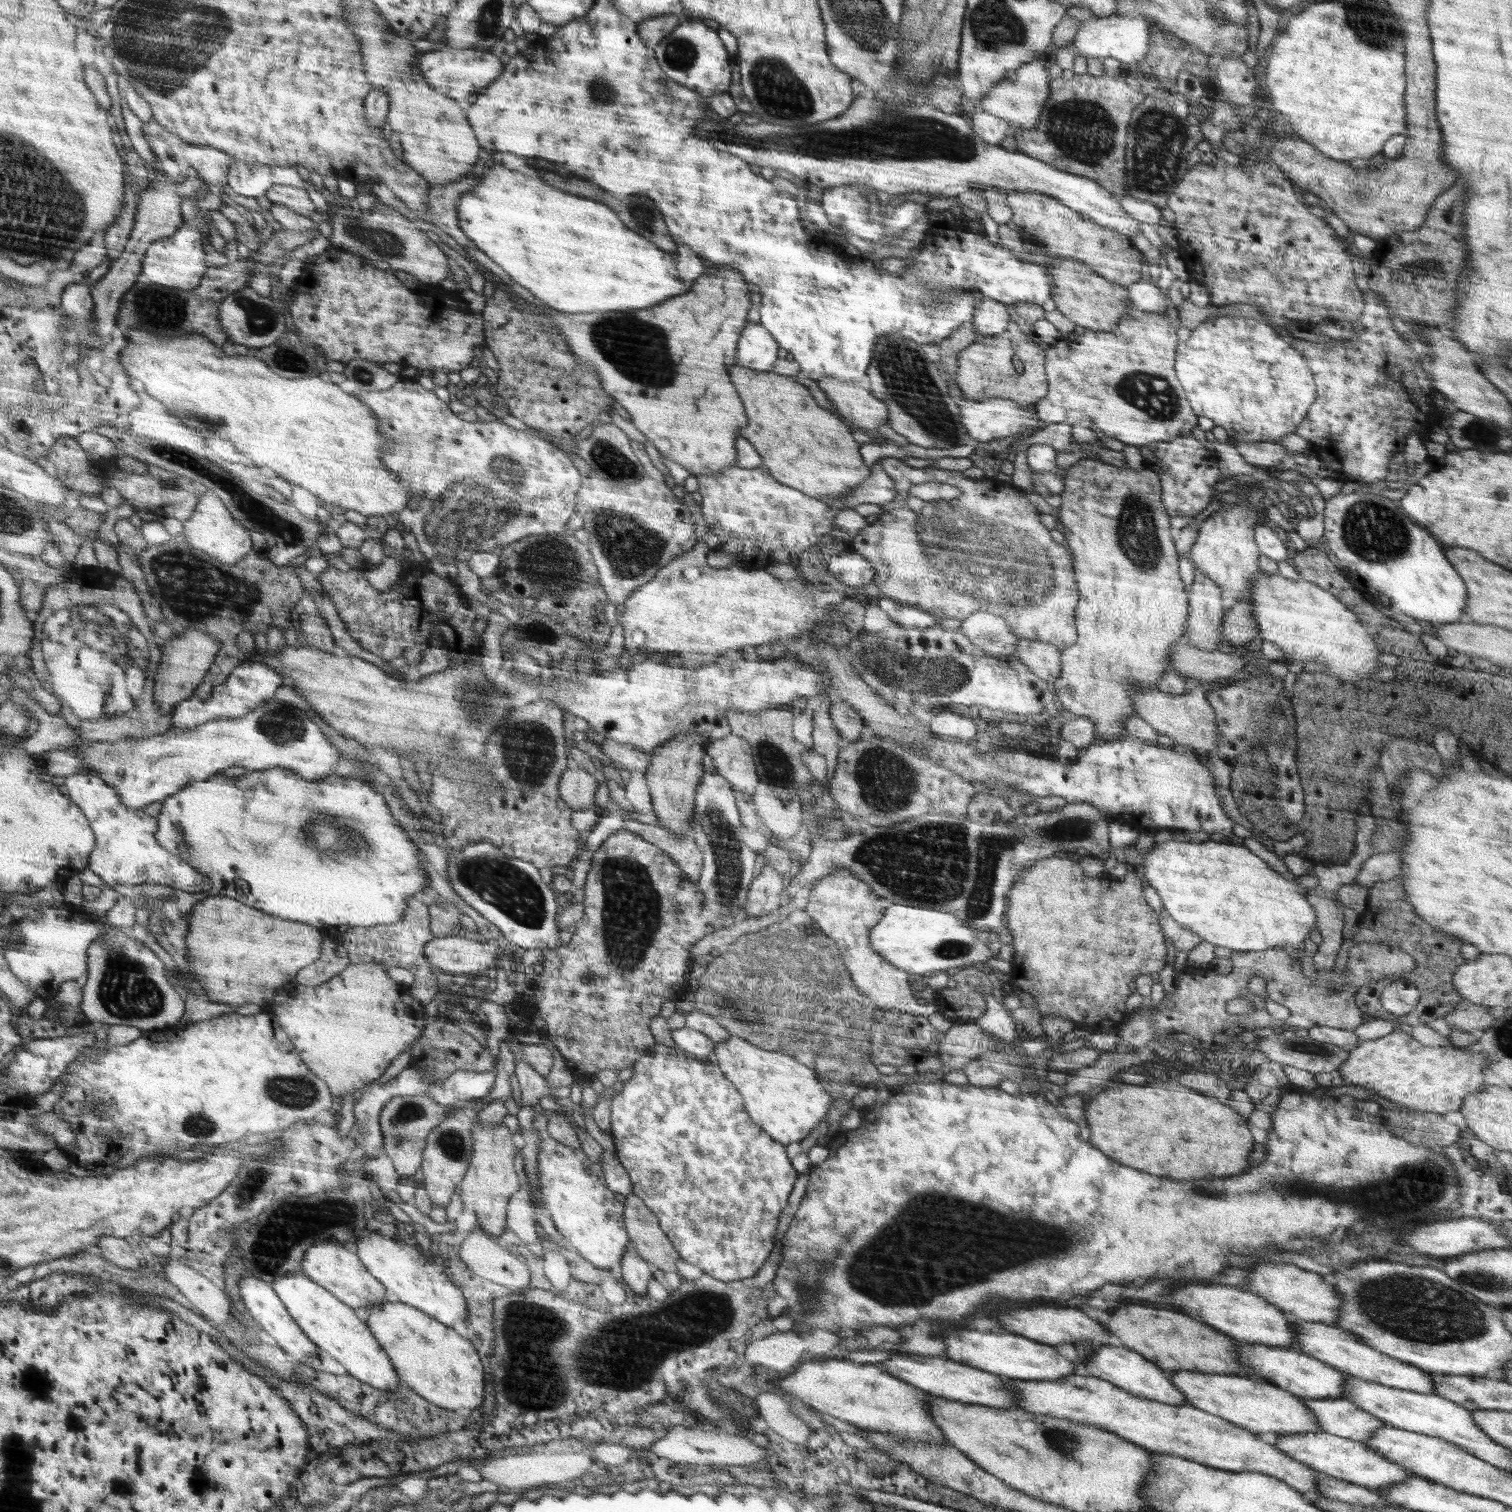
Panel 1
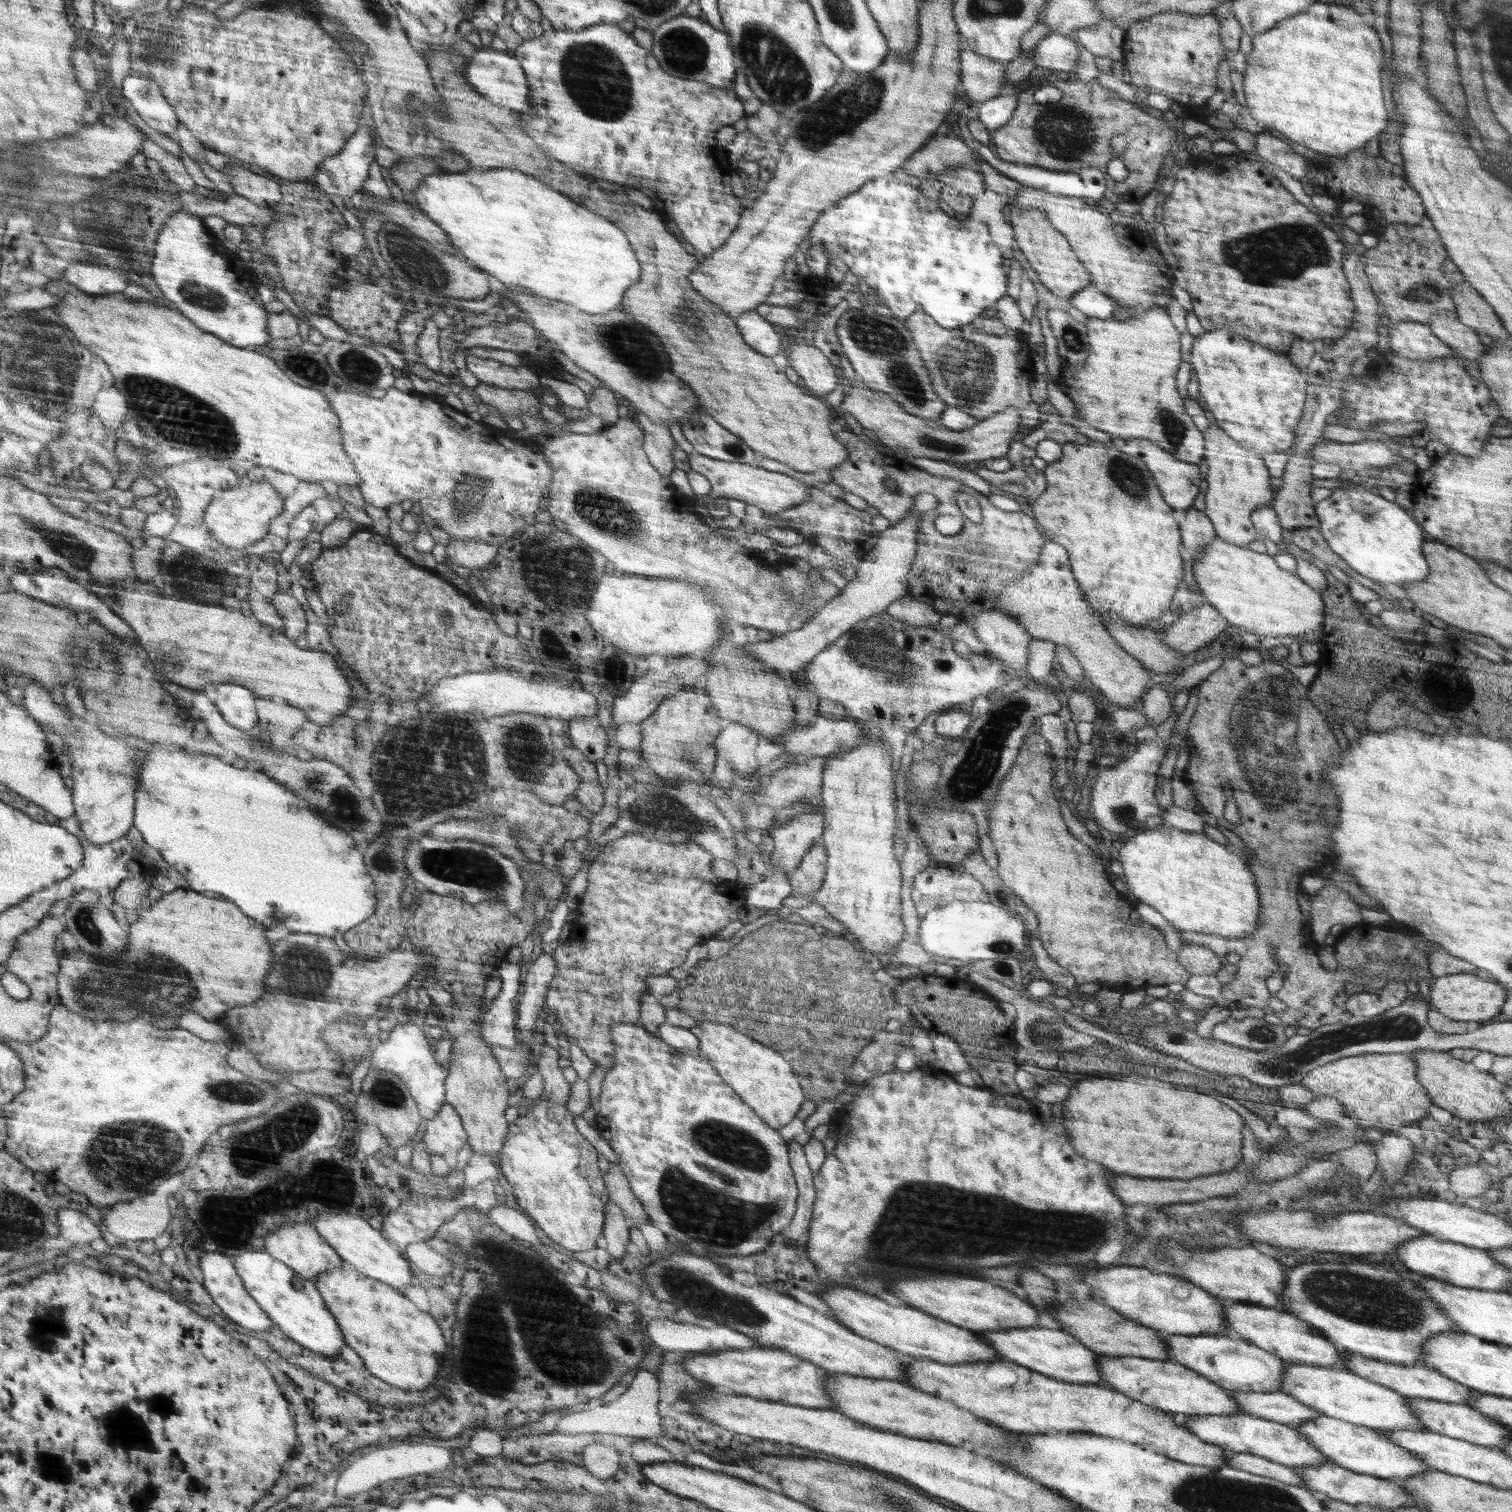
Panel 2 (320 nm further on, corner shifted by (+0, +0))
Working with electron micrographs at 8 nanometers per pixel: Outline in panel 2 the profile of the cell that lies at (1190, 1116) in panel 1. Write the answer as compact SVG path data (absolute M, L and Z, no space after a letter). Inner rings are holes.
M1094 1078L1077 1081L1063 1100L1062 1110L1070 1114L1063 1126L1070 1130L1070 1142L1078 1146L1078 1154L1094 1162L1102 1162L1114 1172L1144 1178L1196 1178L1200 1174L1216 1174L1238 1165L1242 1157L1242 1116L1212 1096L1194 1092L1194 1088L1176 1088L1166 1082L1142 1082L1142 1078Z

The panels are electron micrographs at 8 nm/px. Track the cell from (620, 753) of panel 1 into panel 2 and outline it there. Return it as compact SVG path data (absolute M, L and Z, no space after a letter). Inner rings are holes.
M597 716L574 718L567 722L572 744L593 763L602 760L606 754L608 737Z

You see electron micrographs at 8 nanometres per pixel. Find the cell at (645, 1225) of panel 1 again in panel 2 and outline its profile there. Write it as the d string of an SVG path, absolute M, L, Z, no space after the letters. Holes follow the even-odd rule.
M610 1166L605 1176L606 1186L609 1194L609 1202L616 1204L625 1212L630 1225L640 1226L649 1222L649 1213L641 1200L633 1194L629 1178L620 1166Z

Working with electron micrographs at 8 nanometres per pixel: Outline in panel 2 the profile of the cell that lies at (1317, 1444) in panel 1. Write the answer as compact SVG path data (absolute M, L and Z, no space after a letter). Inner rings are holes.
M1242 1414L1194 1415L1184 1420L1184 1426L1200 1440L1216 1444L1237 1453L1250 1453L1289 1467L1318 1466L1330 1462L1312 1443L1292 1426Z

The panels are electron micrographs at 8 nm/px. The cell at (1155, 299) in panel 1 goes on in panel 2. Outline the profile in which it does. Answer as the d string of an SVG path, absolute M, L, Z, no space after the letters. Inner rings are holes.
M1090 284L1069 298L1068 306L1076 308L1087 317L1108 319L1118 308L1117 302L1110 300L1094 285Z

